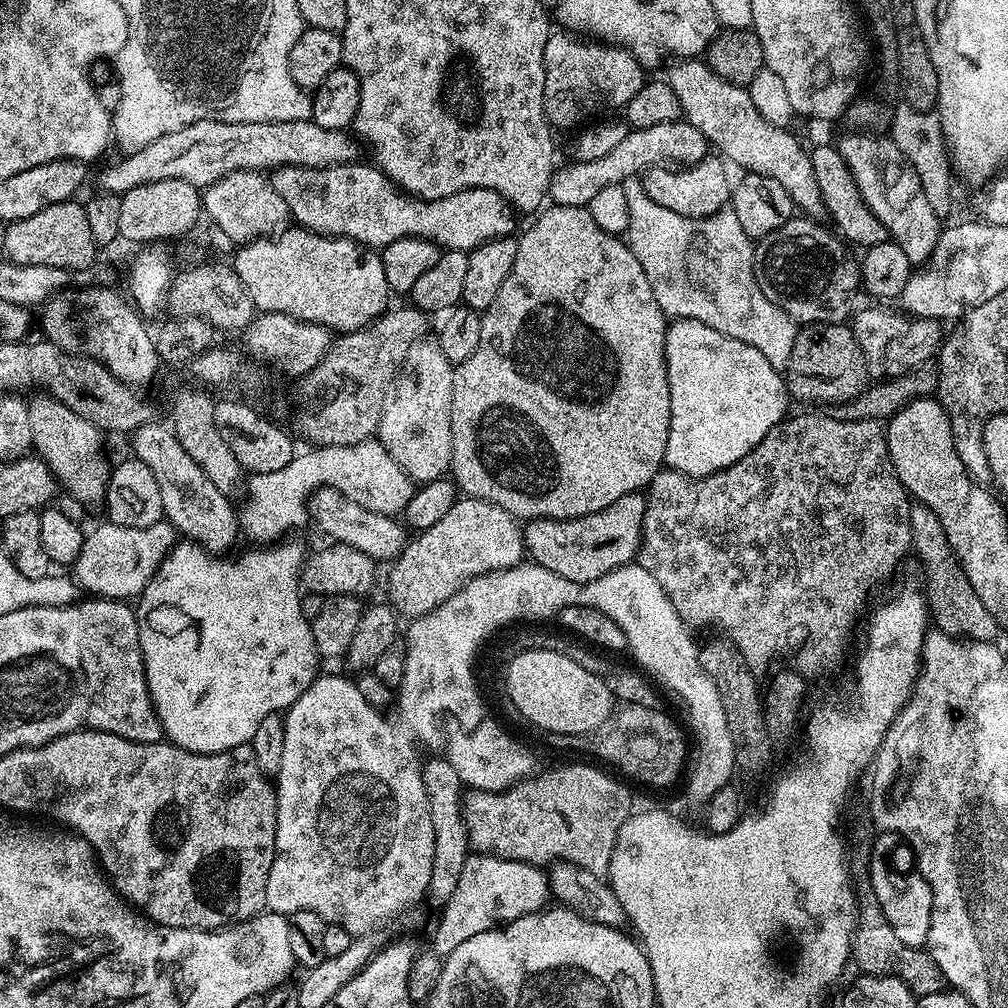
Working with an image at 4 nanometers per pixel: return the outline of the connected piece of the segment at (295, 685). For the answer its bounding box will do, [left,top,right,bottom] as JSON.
[135,538,314,754]

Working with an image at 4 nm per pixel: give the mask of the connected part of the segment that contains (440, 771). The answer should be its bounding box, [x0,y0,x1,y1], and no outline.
[420,758,468,906]

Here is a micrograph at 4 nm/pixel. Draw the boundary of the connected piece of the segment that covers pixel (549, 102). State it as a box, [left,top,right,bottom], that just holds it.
[544,30,646,129]

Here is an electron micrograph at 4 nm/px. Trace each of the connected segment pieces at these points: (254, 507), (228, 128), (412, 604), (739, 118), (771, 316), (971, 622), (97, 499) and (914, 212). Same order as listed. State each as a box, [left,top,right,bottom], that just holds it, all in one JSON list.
[[238,439,414,542],[99,119,357,194],[386,498,526,618],[666,58,825,217],[622,179,798,369],[908,503,999,641],[28,394,110,506],[836,130,942,266]]

